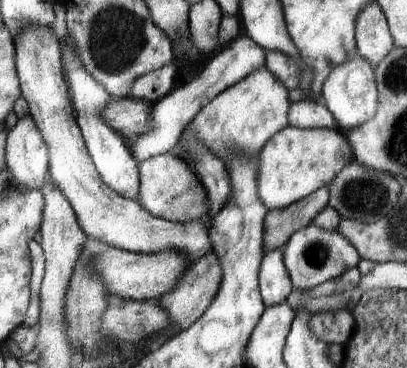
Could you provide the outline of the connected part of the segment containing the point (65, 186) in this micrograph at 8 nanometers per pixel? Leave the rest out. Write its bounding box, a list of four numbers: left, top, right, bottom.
[16,26,213,262]

